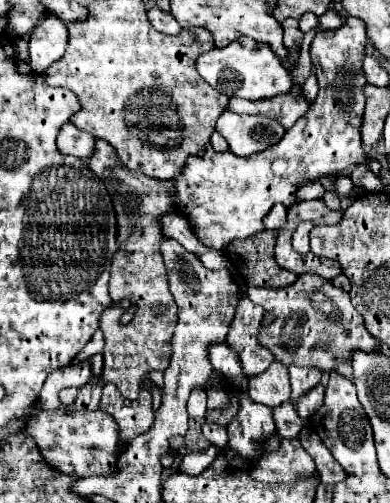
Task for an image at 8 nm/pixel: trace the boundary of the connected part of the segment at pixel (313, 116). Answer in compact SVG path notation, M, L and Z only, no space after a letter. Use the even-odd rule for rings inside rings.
M347 17L345 25L335 31L321 31L315 35L311 43L311 61L315 69L315 77L319 81L319 95L311 103L307 115L299 119L291 129L287 129L285 137L251 157L237 157L231 151L225 153L215 153L211 145L207 145L205 153L201 157L189 157L187 165L183 169L183 175L175 179L175 187L179 191L177 195L177 205L179 209L189 217L193 225L193 233L207 245L225 251L225 245L233 239L243 239L249 235L255 235L263 231L263 217L269 213L269 209L275 203L283 203L285 207L291 207L297 203L297 191L313 181L319 181L323 177L333 177L341 175L345 169L349 171L351 167L357 165L367 165L369 157L363 151L363 141L361 141L361 117L365 113L365 75L363 75L363 59L365 59L365 43L367 43L367 33L365 33L365 21ZM347 27L353 29L353 37L349 37Z

